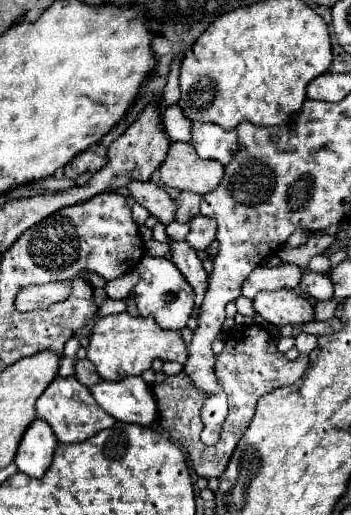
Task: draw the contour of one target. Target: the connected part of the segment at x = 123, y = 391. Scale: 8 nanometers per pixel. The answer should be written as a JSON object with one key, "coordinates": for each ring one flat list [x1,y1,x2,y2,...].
{"coordinates":[[141,376,121,382,101,382,91,388,97,404,119,422,149,426,157,418,157,404,151,388]]}

